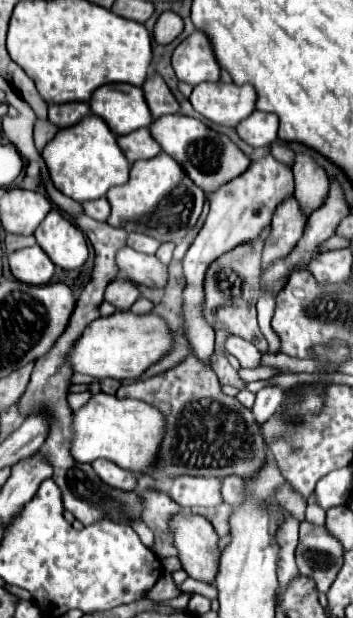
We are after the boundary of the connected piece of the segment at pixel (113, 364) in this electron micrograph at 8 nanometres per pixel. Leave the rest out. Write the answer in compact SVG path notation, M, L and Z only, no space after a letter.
M127 310L127 312L115 312L107 318L93 320L75 340L75 344L69 348L65 358L71 372L87 374L95 380L101 378L131 380L141 376L153 362L165 356L169 348L171 348L171 334L163 318L155 314L137 316Z

